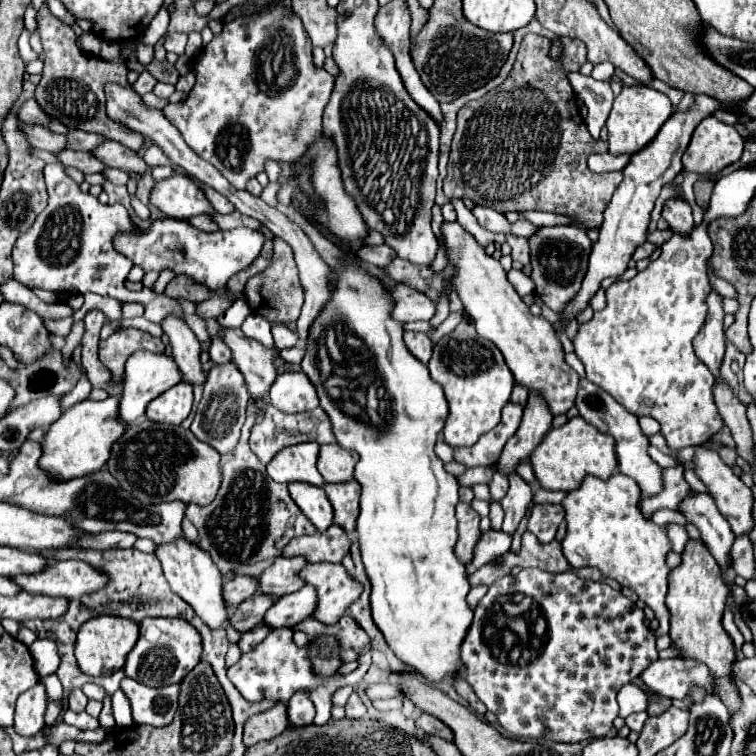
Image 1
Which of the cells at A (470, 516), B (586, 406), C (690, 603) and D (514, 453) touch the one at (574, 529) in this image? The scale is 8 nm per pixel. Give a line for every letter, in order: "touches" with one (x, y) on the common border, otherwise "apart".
A: apart
B: touches (633, 480)
C: touches (666, 604)
D: apart

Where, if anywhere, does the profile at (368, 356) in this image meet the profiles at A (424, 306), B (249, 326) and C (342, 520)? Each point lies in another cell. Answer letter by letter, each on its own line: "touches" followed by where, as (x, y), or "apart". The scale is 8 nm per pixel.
A: touches (393, 308)
B: apart
C: touches (359, 503)

